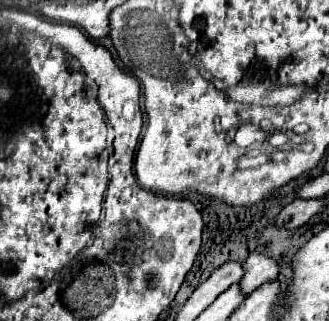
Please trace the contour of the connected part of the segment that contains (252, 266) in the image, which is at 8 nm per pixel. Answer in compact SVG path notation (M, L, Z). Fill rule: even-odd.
M251 253L243 267L245 267L245 275L241 279L243 293L253 293L259 285L273 281L279 275L279 263L263 253Z

